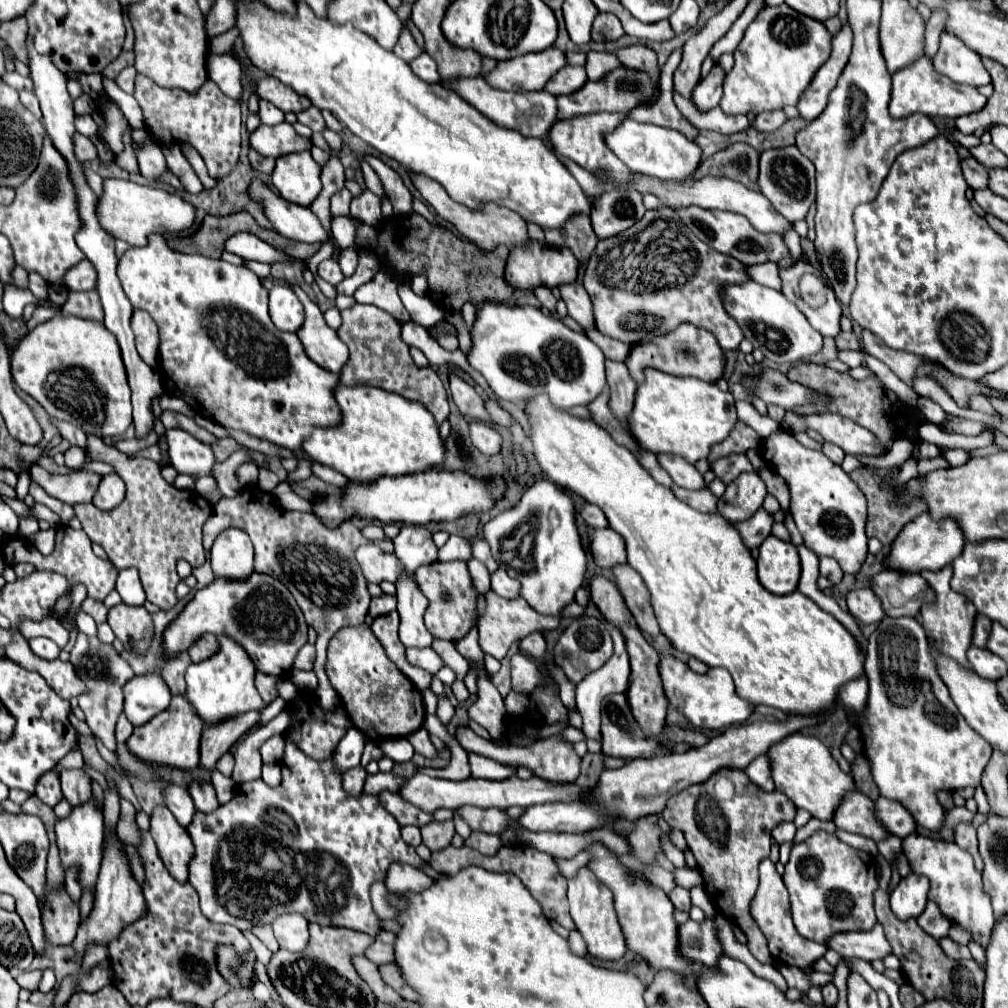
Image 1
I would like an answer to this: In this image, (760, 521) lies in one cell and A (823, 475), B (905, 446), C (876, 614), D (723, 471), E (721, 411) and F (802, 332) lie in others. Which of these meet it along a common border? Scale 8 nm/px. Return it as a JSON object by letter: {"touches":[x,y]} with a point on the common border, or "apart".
{"A":"apart","B":"apart","C":"apart","D":"apart","E":"apart","F":"apart"}

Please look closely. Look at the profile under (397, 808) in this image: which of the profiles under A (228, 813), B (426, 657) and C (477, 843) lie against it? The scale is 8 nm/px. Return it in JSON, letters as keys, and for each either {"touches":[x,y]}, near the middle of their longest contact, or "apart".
{"A":{"touches":[388,811]},"B":"apart","C":"apart"}

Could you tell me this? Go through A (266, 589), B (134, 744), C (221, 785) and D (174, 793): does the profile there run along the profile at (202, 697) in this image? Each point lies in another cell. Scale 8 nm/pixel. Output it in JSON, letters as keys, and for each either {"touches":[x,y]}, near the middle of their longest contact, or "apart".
{"A":{"touches":[241,649]},"B":{"touches":[193,709]},"C":"apart","D":"apart"}

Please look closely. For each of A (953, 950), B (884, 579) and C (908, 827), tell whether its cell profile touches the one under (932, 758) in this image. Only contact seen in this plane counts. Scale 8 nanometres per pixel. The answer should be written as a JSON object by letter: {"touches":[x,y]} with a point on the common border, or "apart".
{"A":"apart","B":{"touches":[902,616]},"C":{"touches":[904,806]}}

